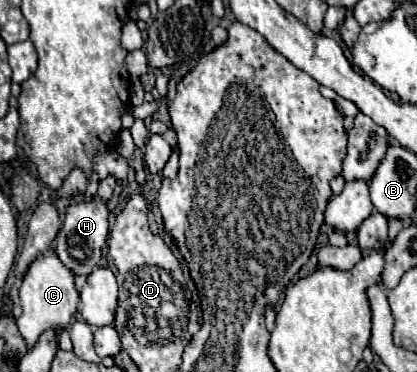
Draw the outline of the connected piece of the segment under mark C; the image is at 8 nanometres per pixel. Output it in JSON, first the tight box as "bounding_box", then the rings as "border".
{"bounding_box":[17,254,79,350],"border":[[[57,254],[39,256],[29,266],[29,270],[23,278],[19,296],[21,296],[23,314],[17,318],[17,328],[19,328],[19,332],[21,332],[29,350],[31,350],[31,346],[35,346],[35,342],[39,340],[39,336],[45,330],[49,330],[49,328],[59,328],[59,330],[69,328],[71,322],[73,322],[73,316],[77,312],[77,302],[79,302],[79,294],[75,290],[75,278],[61,264]]]}

